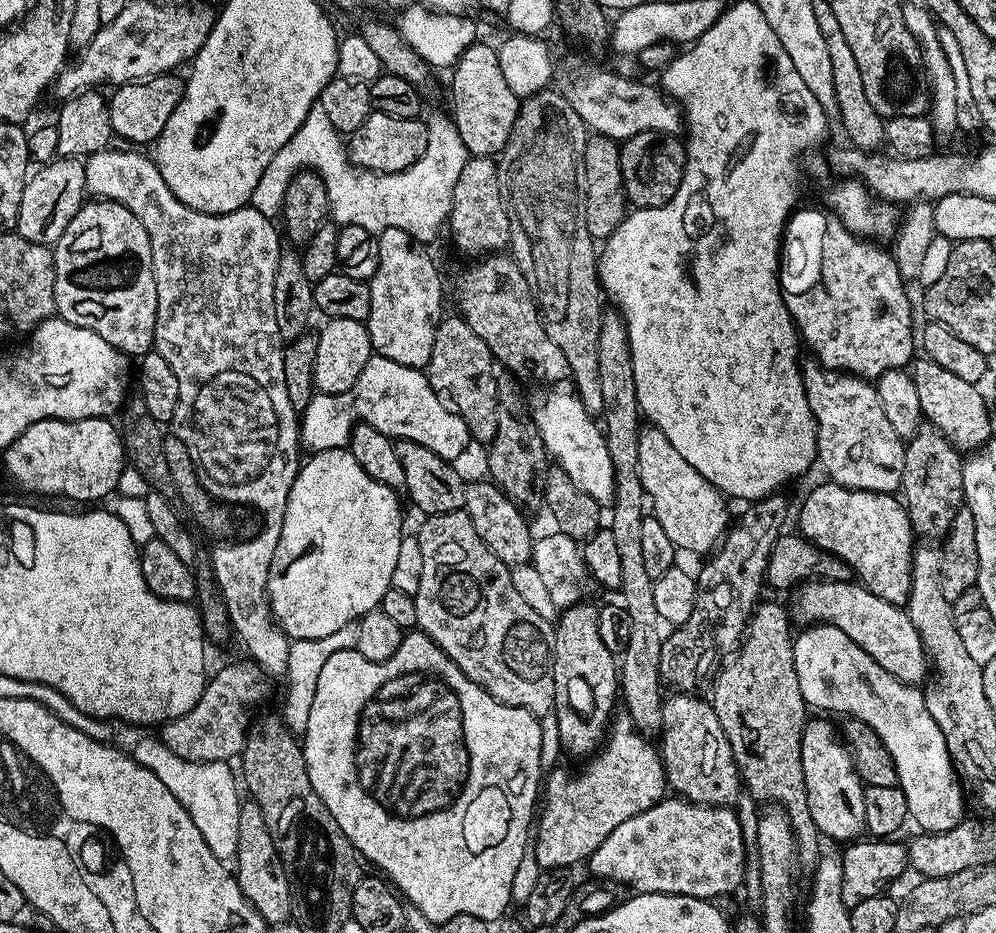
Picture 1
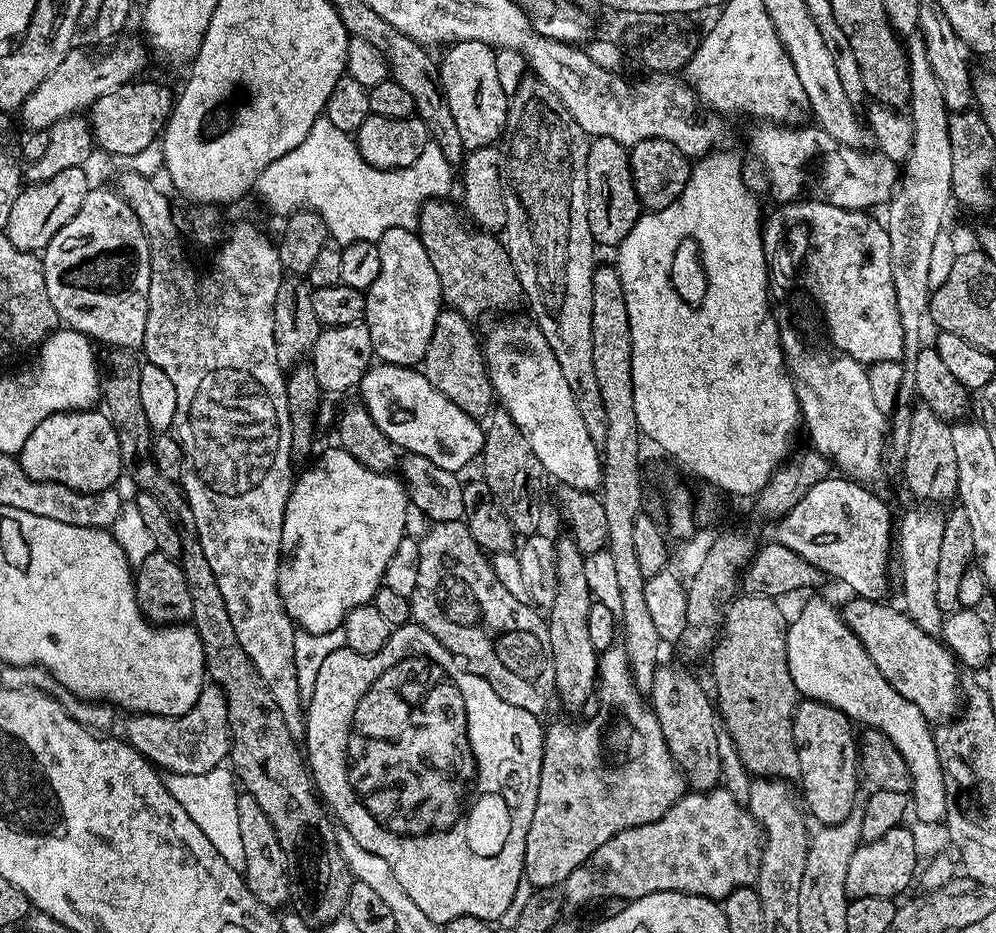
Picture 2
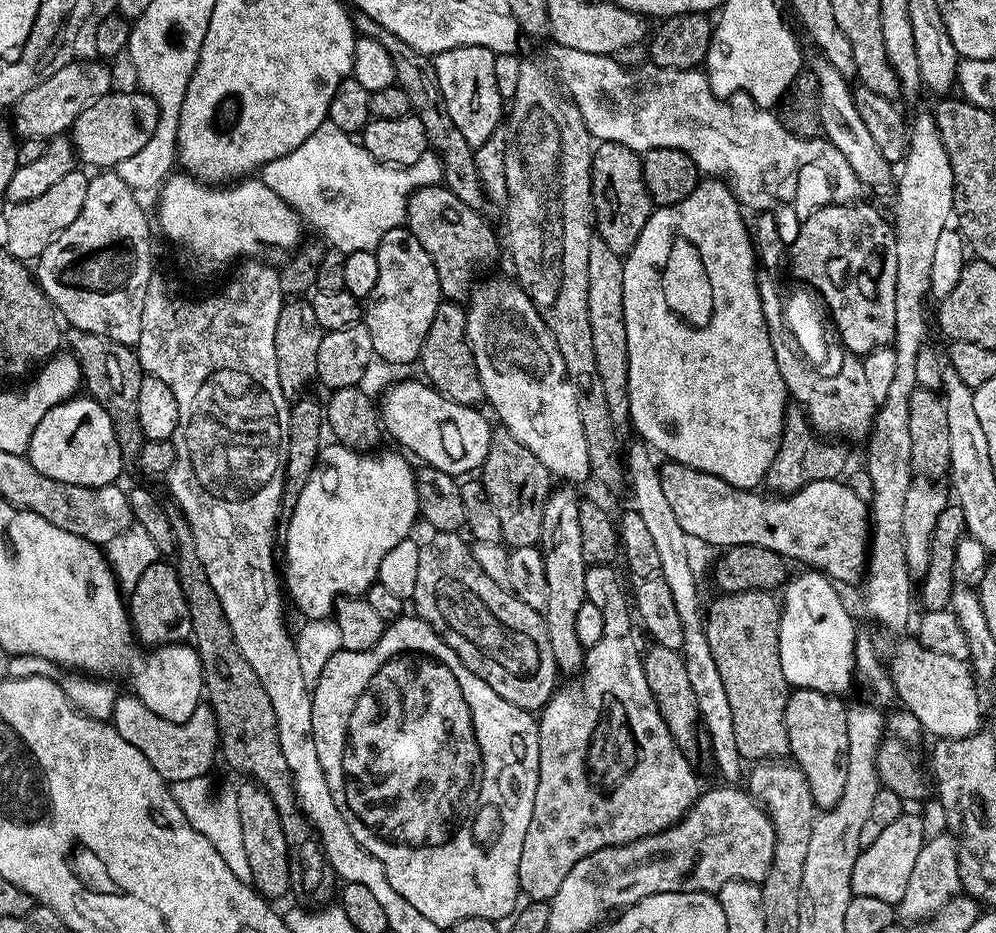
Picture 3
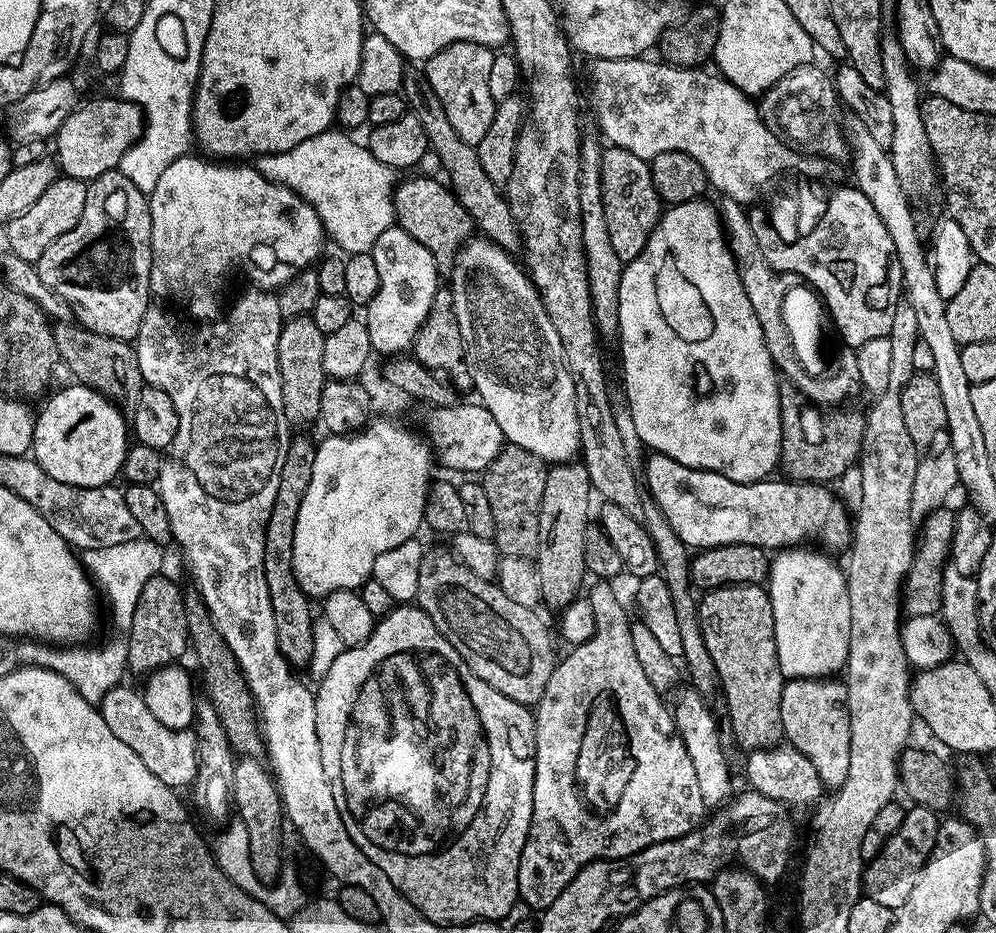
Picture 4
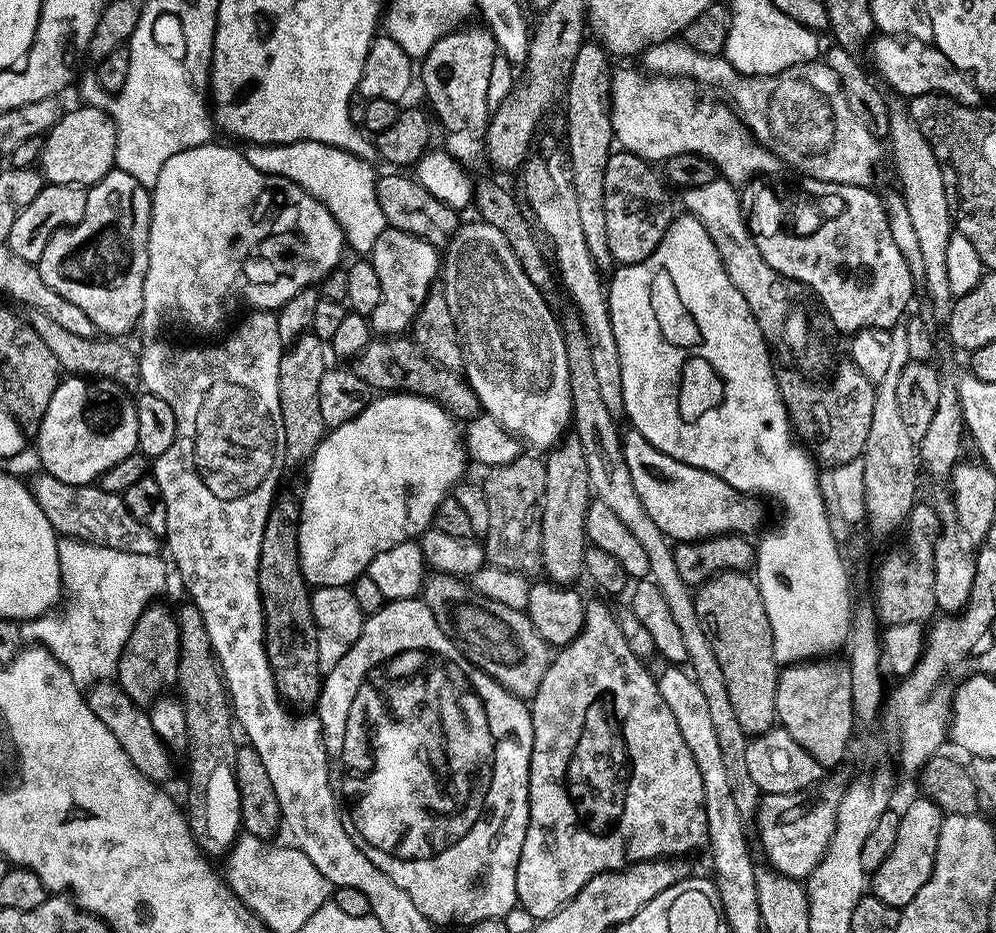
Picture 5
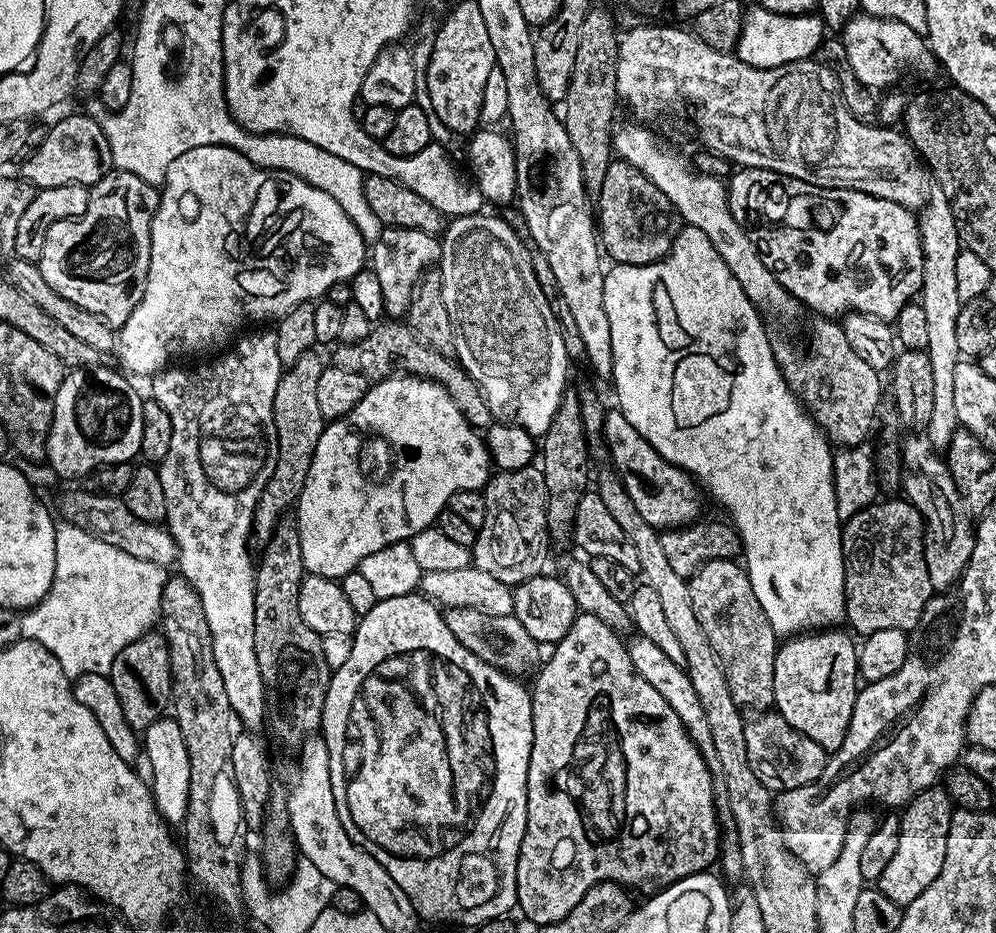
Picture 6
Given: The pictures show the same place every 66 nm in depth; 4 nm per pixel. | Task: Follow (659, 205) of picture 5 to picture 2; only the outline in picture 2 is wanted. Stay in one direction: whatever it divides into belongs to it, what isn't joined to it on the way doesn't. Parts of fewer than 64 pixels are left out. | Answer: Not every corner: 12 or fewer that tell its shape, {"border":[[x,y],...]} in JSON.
{"border":[[588,145],[590,234],[615,249],[642,207],[629,149]]}

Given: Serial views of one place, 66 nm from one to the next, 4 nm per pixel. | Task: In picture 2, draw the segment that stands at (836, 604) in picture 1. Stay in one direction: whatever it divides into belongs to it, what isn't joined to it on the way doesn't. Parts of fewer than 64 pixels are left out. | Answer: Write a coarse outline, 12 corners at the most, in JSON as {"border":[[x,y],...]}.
{"border":[[852,598],[844,621],[929,722],[962,704],[958,660],[888,602]]}

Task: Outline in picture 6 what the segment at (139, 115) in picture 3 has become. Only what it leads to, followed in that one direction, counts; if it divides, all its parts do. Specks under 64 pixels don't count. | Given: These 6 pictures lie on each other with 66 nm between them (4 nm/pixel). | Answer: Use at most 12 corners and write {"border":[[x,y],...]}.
{"border":[[64,116],[19,165],[33,188],[91,186],[113,167],[99,119]]}

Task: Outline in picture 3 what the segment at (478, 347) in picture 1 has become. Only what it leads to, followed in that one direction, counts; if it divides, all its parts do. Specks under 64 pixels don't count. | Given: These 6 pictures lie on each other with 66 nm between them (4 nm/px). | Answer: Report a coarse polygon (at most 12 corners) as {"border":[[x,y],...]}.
{"border":[[440,303],[418,367],[445,398],[484,400],[466,311]]}

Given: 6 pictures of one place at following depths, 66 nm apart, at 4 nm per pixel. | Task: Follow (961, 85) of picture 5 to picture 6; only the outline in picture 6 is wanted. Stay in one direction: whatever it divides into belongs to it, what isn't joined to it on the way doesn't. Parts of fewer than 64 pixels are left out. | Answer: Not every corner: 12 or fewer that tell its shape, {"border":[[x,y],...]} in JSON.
{"border":[[857,14],[844,25],[844,60],[862,87],[907,68],[938,72],[906,22]]}

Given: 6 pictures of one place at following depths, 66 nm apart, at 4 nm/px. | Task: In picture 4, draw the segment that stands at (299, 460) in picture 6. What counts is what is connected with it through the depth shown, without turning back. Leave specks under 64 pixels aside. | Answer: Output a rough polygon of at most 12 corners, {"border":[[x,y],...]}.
{"border":[[284,320],[278,374],[289,425],[320,418],[324,332]]}

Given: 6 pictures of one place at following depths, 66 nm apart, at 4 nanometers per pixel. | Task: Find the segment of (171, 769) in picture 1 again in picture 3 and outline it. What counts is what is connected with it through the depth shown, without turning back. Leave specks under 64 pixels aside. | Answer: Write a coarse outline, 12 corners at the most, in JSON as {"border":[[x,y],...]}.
{"border":[[208,776],[173,781],[187,821],[251,883],[235,791]]}

